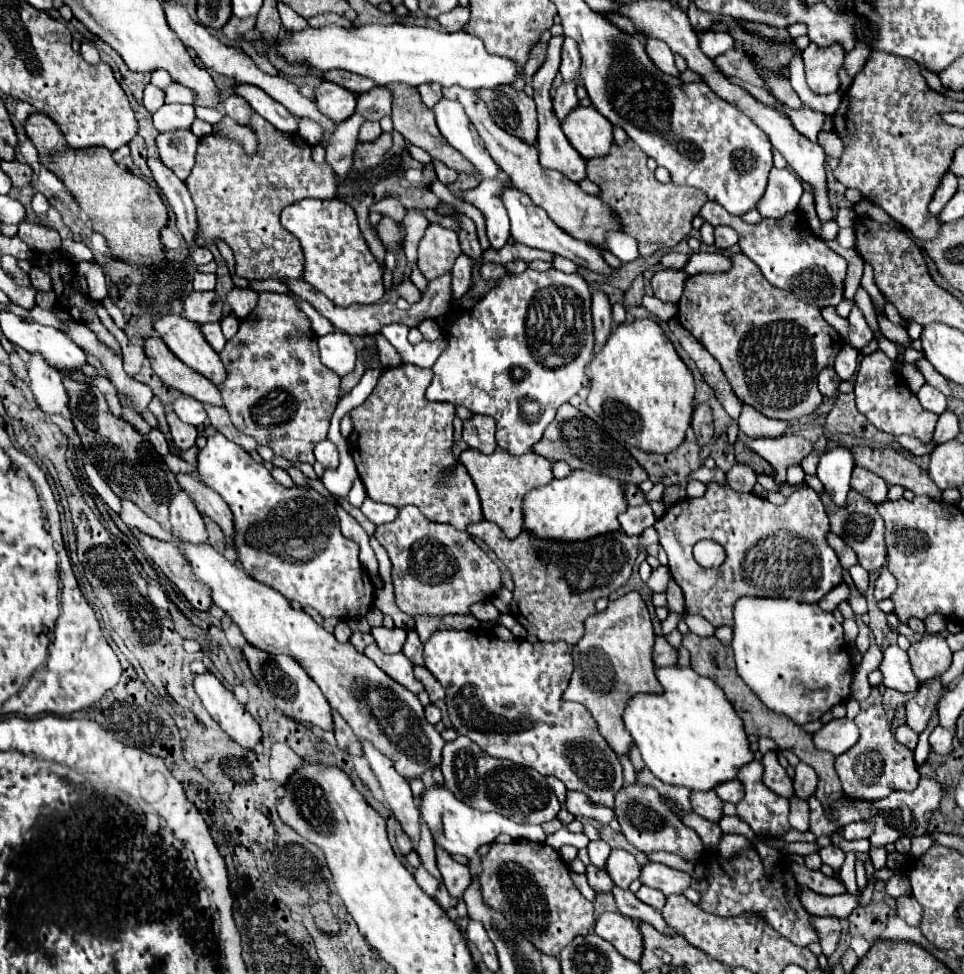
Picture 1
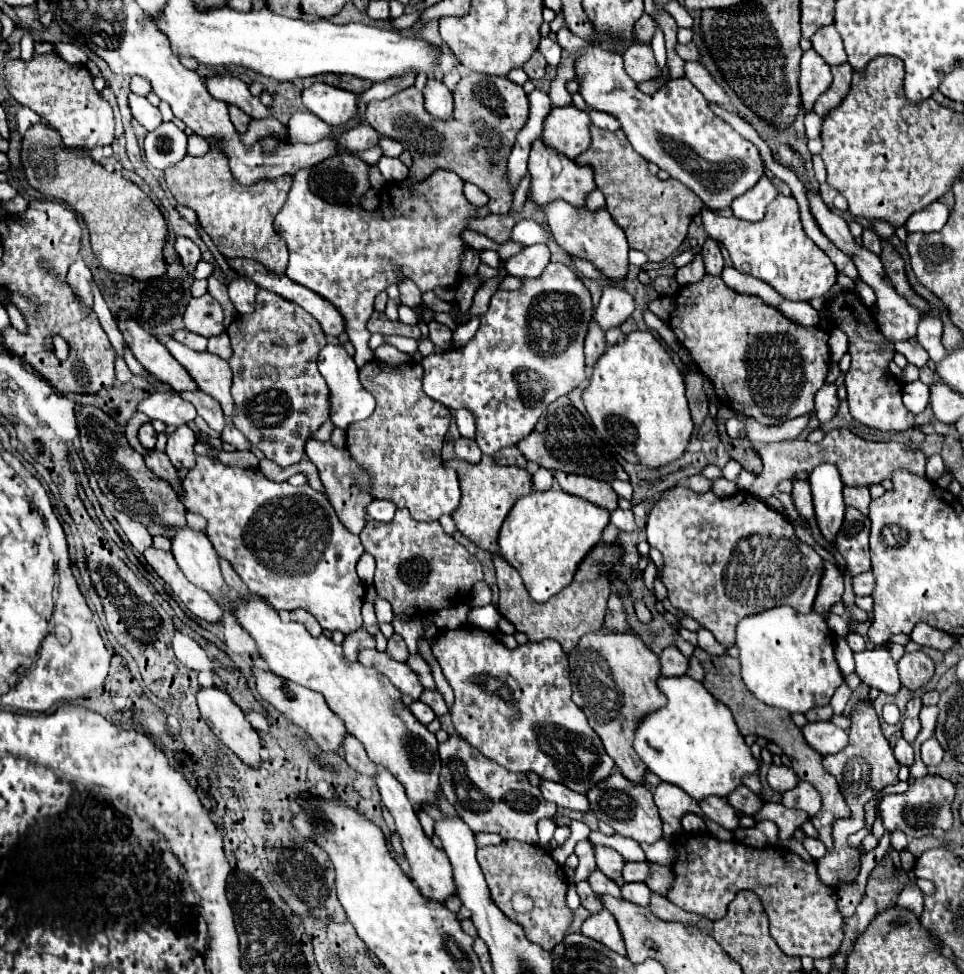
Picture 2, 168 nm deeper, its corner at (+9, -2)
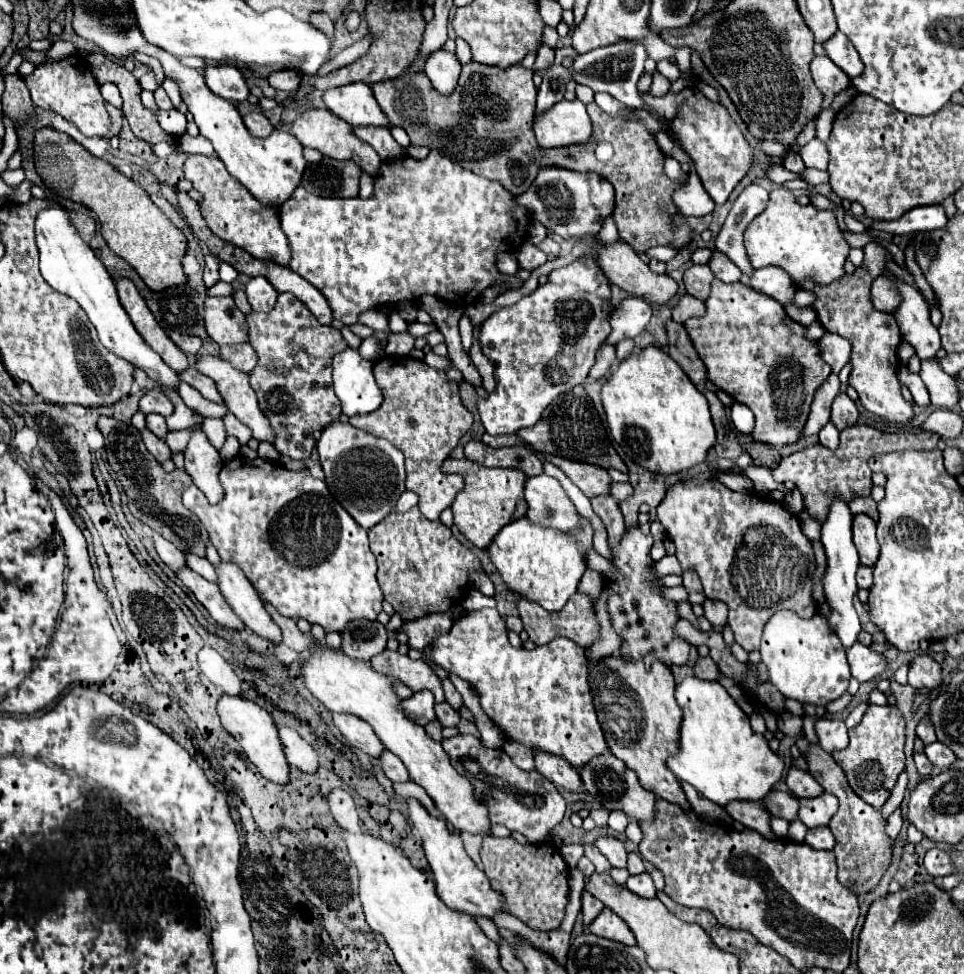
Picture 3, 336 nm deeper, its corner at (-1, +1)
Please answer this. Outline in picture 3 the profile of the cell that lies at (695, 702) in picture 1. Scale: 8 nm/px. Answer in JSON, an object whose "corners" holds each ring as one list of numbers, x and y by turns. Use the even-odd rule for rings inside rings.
{"corners":[[686,677,676,685,676,699,684,717,678,731,678,753,666,759,668,769,718,805,734,799,762,799,782,777,784,763,770,751,768,741,752,731,748,715,734,703,726,689,718,681]]}

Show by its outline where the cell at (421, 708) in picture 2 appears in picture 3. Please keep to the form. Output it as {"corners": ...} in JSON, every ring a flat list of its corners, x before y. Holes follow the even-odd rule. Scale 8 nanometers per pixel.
{"corners":[[430,691,414,693,410,699,404,699,402,705,404,705,406,715,414,723,418,723,418,725,428,725,430,721,436,719,436,713,434,713,434,697,430,695]]}

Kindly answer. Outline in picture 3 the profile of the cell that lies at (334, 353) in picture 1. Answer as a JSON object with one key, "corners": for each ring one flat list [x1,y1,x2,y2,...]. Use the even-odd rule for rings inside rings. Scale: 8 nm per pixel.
{"corners":[[346,347,334,355,332,375,344,415,354,417,372,413,382,405,382,391,372,375,372,361,366,361,356,349]]}

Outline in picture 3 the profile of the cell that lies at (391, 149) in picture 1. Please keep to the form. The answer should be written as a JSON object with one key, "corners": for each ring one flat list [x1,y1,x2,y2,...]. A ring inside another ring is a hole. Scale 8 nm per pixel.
{"corners":[[324,157,306,167,302,185,320,197,358,197,360,175,362,169,356,163]]}

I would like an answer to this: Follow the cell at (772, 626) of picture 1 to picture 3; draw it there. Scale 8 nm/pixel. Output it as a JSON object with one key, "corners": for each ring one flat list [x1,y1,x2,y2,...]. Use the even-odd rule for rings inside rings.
{"corners":[[790,609,778,611,764,625,760,655,762,663,768,669,770,683,784,697,796,699,802,705,828,705,848,689,850,665,846,659,846,651,838,635,828,625,828,619,822,615,802,619]]}

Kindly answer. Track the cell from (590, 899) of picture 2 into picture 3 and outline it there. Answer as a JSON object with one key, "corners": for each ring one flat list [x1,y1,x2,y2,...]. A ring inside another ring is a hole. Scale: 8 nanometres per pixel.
{"corners":[[584,891,582,893,582,913,584,913,584,925,588,925,600,911,604,909,604,905,602,905,602,901,598,901,598,899,594,899,594,895,592,893,588,893,588,891]]}

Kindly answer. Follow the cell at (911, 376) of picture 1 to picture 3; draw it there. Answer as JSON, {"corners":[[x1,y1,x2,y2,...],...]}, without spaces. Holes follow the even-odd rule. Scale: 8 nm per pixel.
{"corners":[[886,267,882,269,882,277,890,279,898,287,898,293,902,297,898,309,894,311,894,319,904,341,908,341,916,349,916,355,922,361,934,359,936,351,940,349,940,335,938,329,930,323,930,307,926,299,920,295,918,289,902,281]]}

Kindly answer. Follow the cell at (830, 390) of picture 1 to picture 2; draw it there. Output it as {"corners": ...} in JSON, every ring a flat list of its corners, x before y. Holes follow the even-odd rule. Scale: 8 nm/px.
{"corners":[[824,384,820,392,816,394,816,418,820,424,830,422,836,412,838,412,838,396,836,396,836,386,834,384]]}

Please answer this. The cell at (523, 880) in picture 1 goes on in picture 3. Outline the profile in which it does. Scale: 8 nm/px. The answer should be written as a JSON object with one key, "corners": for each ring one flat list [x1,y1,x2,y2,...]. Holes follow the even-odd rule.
{"corners":[[486,837,480,849,482,871,488,875,490,885,504,895,506,909,534,931,554,931,560,927,568,903,570,869,562,859,558,847,550,843,522,845,512,837,494,839]]}

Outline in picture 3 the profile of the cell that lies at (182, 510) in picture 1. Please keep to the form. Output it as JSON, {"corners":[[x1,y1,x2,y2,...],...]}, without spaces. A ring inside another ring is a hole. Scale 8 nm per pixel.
{"corners":[[220,561,218,565,214,565,214,569,218,575,218,587,222,597,234,609,234,613,244,621,244,625,250,627,256,635,278,643,282,639,280,627,266,613,258,593,254,591,246,575,230,561,228,563]]}

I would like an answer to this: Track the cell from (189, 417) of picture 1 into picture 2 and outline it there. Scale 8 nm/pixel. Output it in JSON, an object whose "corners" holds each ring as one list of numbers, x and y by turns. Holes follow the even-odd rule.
{"corners":[[154,392,138,404,138,412,146,414,150,420,160,420,166,426,182,426,196,418,196,410,190,402,182,400,178,394]]}

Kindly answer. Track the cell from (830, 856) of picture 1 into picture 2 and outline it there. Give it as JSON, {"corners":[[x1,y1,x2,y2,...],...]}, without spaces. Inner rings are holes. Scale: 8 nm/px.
{"corners":[[804,838,804,848,806,848,806,852,814,858,814,860,818,860,818,858,822,858,824,854,826,854,826,848,824,848,824,844,818,840,818,838]]}

